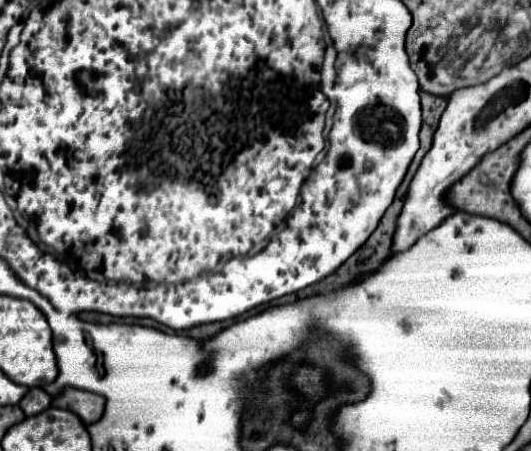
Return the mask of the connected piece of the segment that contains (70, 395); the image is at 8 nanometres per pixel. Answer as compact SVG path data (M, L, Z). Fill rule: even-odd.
M68 388L58 398L52 400L52 406L56 406L56 408L68 408L70 412L76 412L84 420L84 424L88 426L88 424L94 424L96 420L102 418L104 402L106 400L100 394Z

